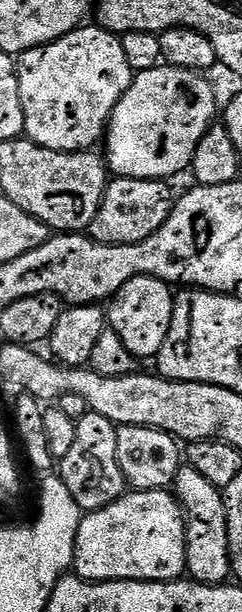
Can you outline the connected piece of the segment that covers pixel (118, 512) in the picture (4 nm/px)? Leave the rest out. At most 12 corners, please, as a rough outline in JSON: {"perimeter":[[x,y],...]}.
{"perimeter":[[170,490],[127,491],[85,513],[73,571],[151,580],[186,571]]}

